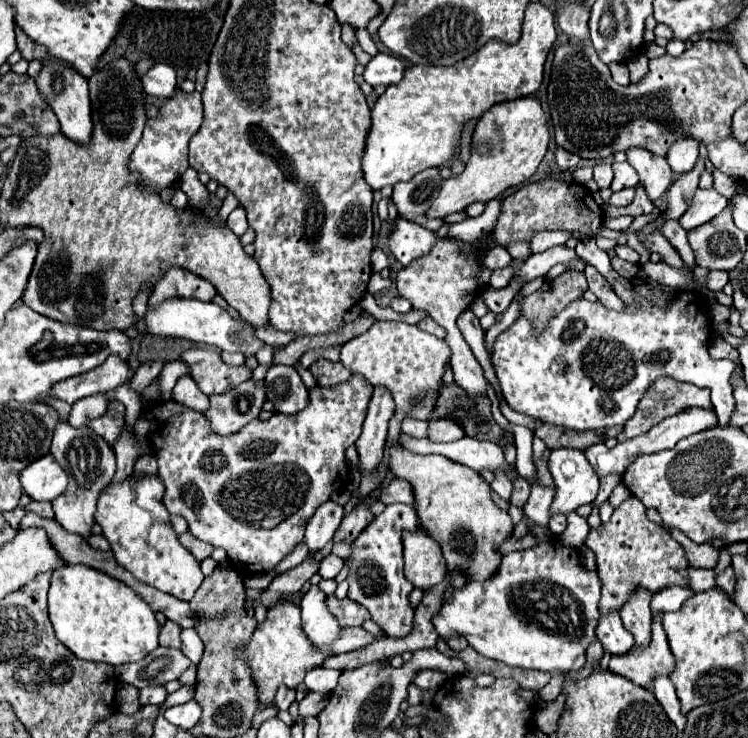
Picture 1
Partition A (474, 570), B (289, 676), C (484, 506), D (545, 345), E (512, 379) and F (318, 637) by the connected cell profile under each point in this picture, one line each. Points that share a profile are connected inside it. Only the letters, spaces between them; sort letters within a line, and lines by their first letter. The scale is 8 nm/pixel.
A C
B
D E
F

